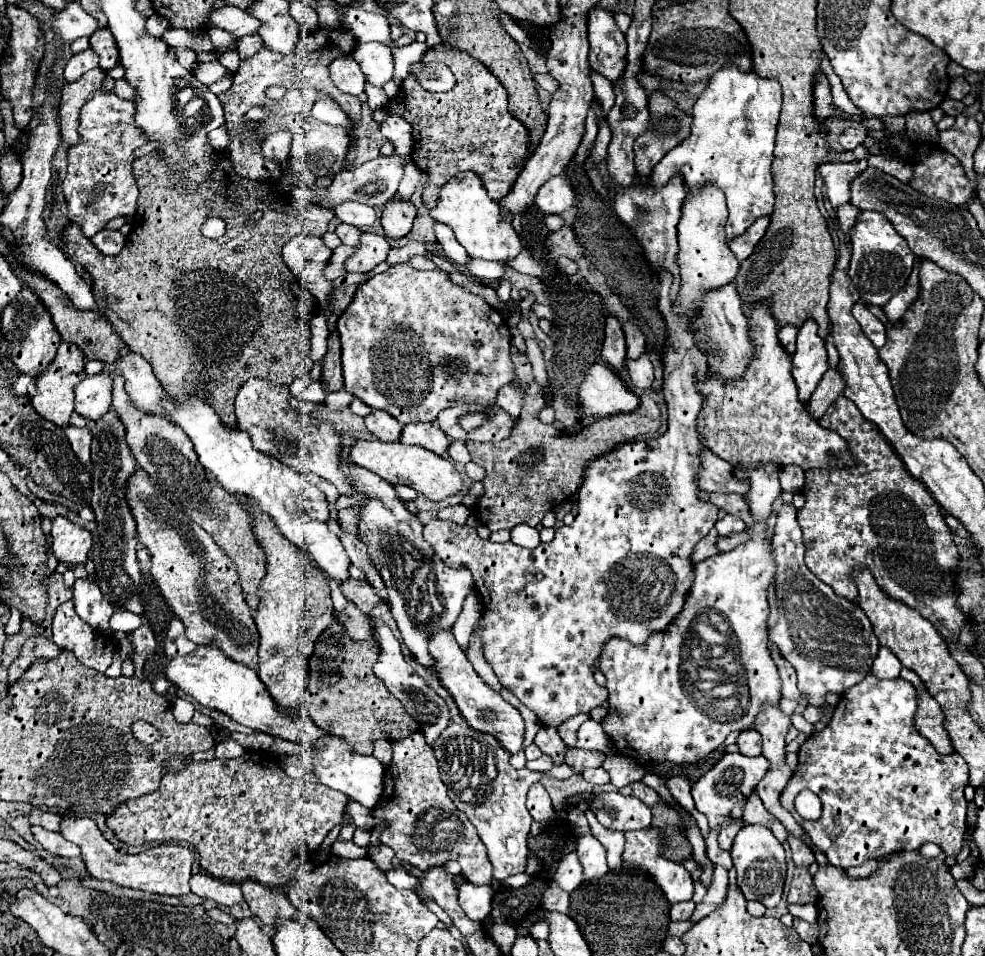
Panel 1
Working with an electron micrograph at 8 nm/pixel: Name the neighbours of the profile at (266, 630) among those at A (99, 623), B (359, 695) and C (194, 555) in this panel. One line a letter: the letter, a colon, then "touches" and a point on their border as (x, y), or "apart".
A: apart
B: touches (308, 667)
C: touches (258, 639)

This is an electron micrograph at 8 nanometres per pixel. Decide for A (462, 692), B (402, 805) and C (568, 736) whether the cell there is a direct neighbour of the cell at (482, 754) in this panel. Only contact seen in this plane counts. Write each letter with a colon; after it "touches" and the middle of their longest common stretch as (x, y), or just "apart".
A: touches (491, 736)
B: touches (462, 812)
C: apart

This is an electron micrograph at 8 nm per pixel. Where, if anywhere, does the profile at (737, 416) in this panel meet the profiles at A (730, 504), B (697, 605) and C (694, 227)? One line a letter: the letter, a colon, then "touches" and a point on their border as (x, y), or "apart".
A: apart
B: touches (757, 463)
C: touches (701, 409)

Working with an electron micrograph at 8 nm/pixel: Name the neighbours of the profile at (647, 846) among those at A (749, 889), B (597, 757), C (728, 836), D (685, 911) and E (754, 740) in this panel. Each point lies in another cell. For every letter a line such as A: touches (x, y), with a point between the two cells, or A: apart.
A: apart
B: apart
C: apart
D: touches (681, 901)
E: apart

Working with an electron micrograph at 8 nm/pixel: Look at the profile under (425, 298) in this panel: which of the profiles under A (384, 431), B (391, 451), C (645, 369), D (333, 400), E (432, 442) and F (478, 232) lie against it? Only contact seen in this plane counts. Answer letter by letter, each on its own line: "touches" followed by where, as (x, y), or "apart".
A: touches (389, 414)
B: apart
C: apart
D: touches (349, 392)
E: touches (419, 422)
F: apart

